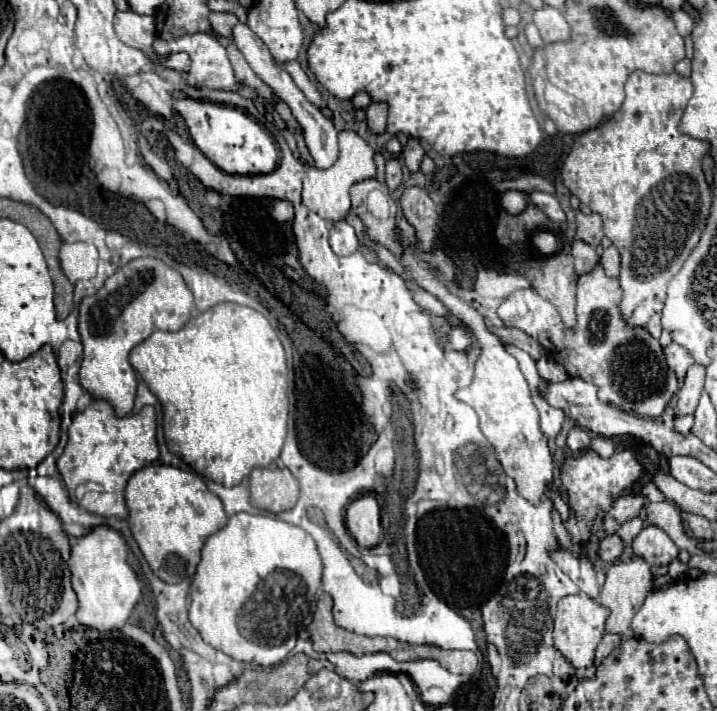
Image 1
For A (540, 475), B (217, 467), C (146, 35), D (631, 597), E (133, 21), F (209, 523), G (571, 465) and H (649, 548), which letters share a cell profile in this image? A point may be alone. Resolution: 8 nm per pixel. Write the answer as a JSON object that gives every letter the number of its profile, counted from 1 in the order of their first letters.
{"A":1,"B":2,"C":3,"D":4,"E":3,"F":5,"G":6,"H":7}

